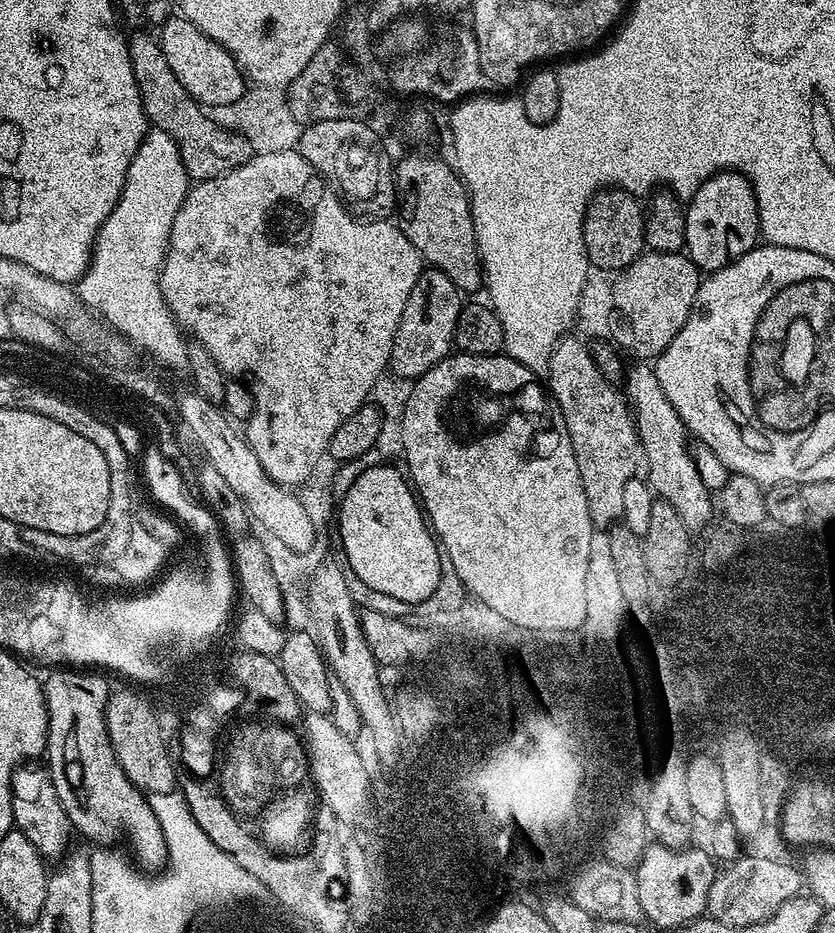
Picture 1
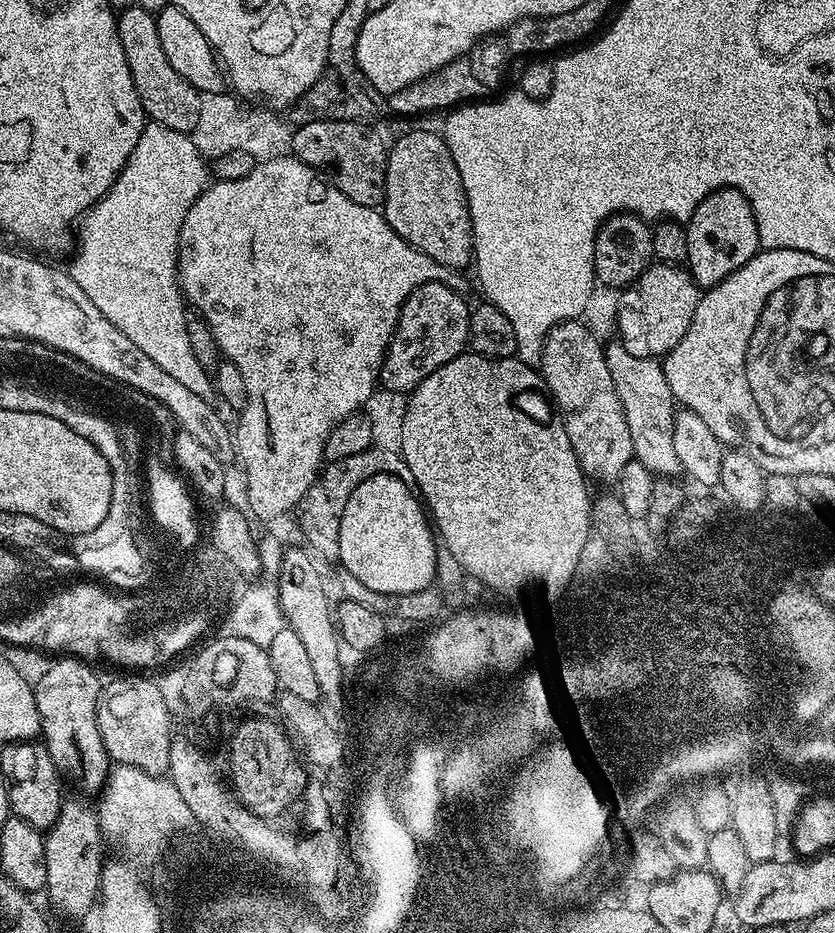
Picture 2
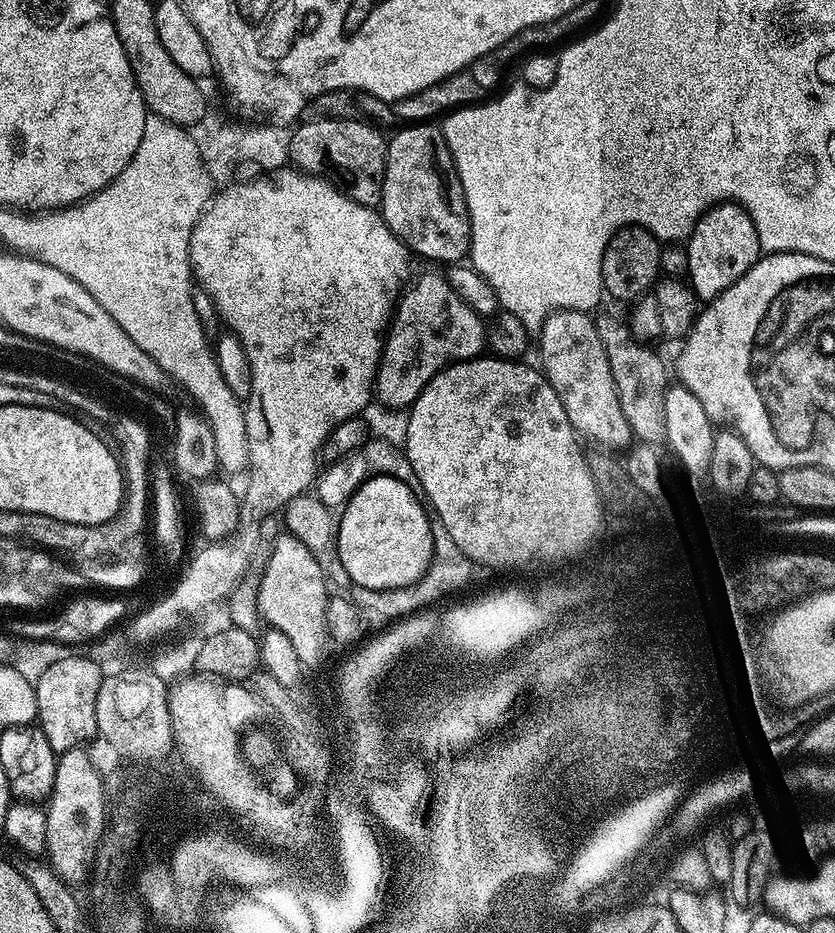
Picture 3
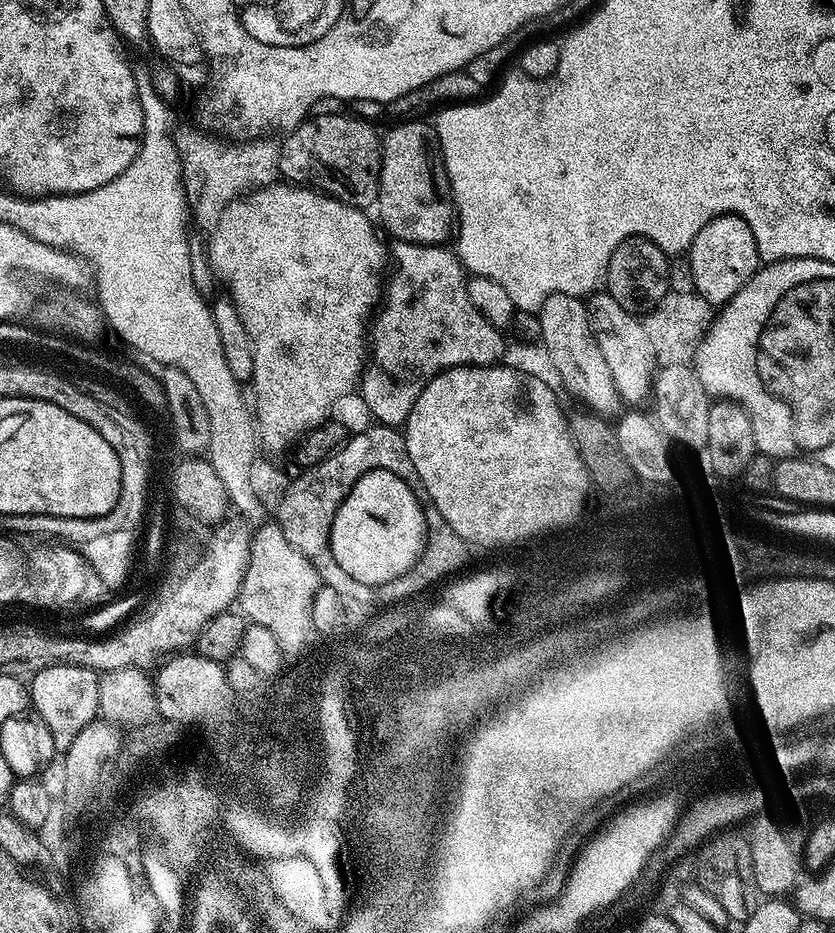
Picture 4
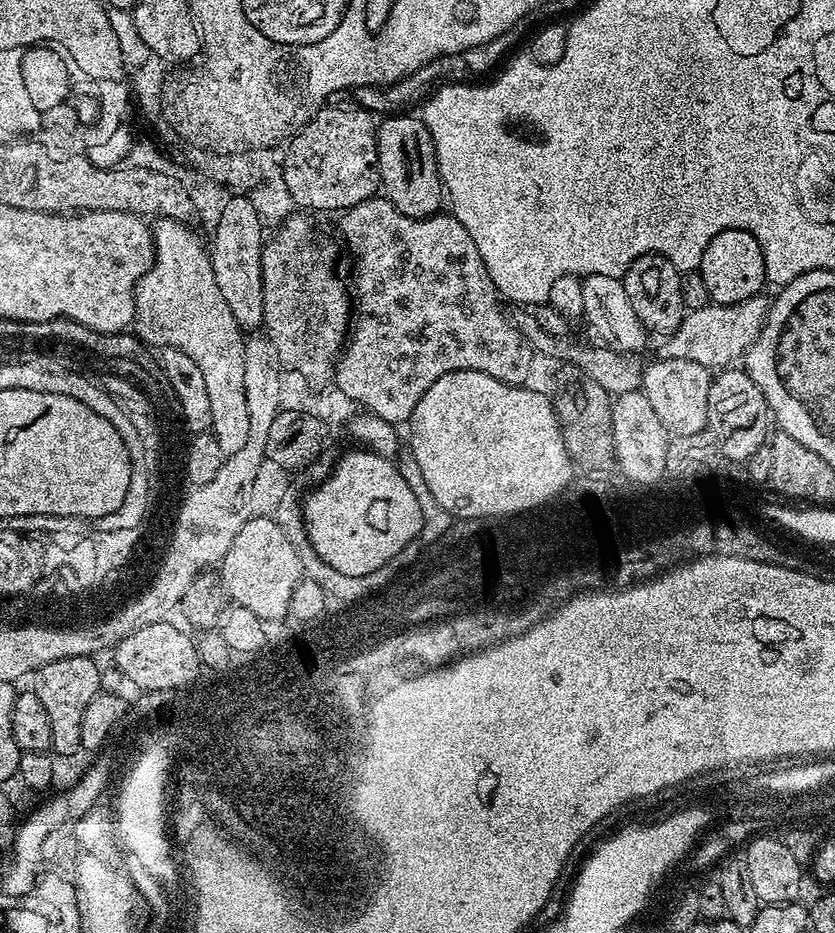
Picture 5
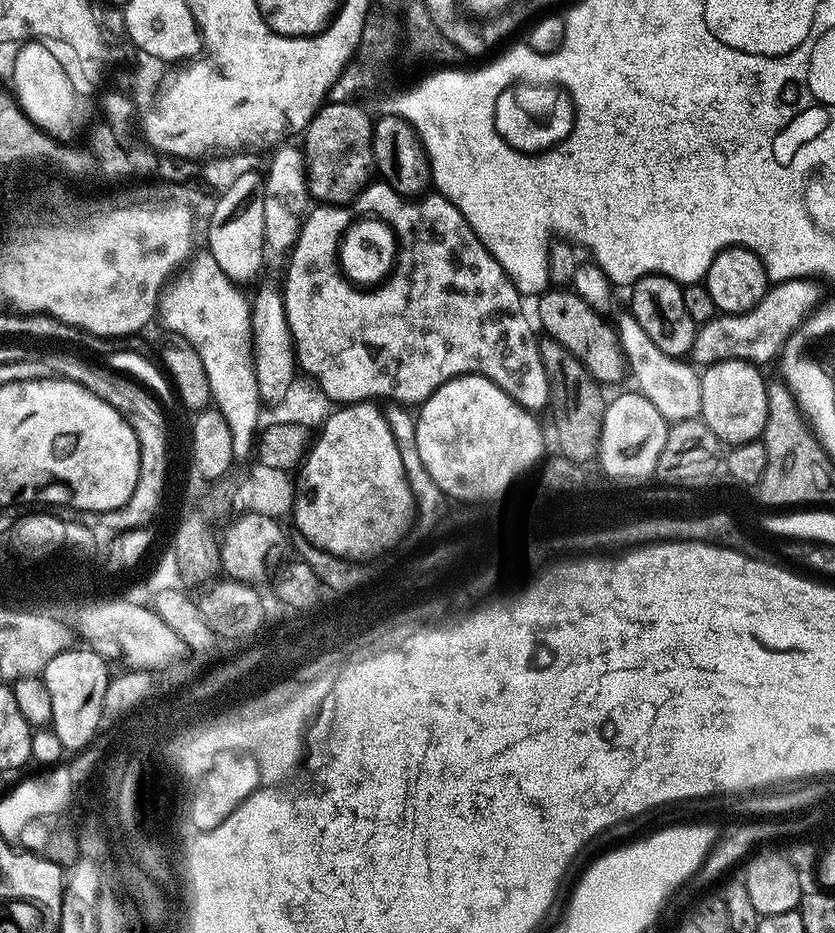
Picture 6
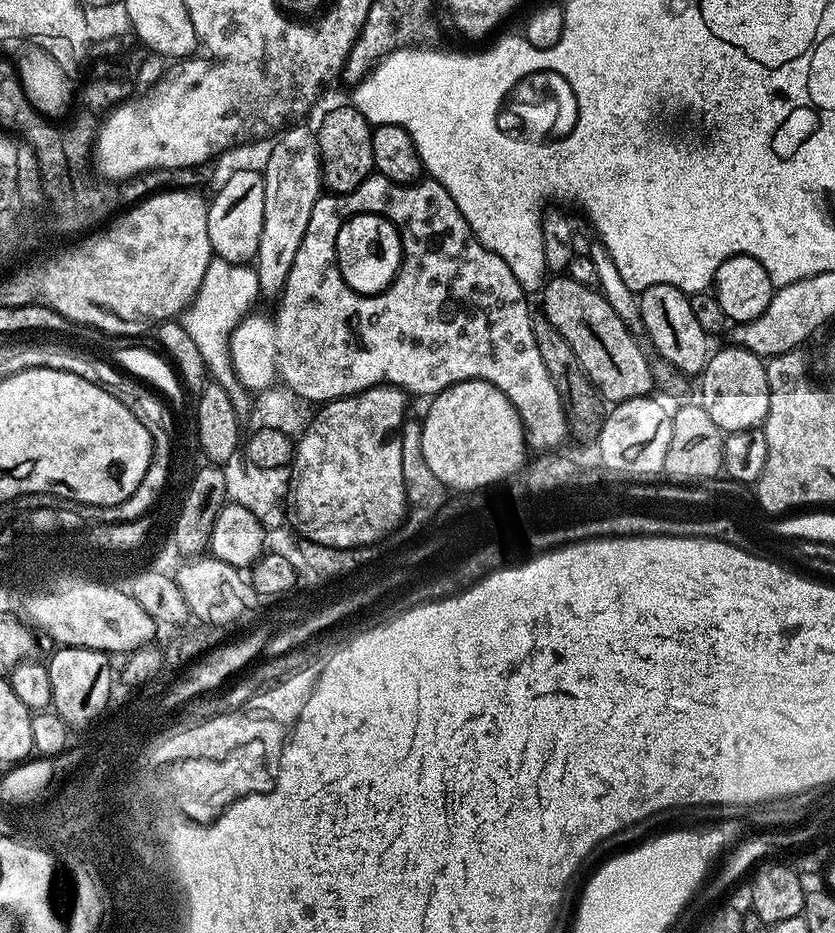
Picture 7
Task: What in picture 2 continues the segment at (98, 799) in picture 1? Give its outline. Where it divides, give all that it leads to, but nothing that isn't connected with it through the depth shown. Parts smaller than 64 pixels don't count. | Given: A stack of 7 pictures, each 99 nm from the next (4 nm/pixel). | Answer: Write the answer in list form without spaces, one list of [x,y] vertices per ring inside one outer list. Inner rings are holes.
[[[80,658],[57,659],[51,669],[43,675],[42,680],[34,684],[34,691],[42,721],[42,743],[47,748],[50,758],[61,773],[68,775],[69,772],[80,783],[82,791],[99,793],[108,781],[110,761],[102,742],[102,734],[98,730],[96,717],[102,699],[102,680],[96,677],[95,670],[88,664],[91,663]]]

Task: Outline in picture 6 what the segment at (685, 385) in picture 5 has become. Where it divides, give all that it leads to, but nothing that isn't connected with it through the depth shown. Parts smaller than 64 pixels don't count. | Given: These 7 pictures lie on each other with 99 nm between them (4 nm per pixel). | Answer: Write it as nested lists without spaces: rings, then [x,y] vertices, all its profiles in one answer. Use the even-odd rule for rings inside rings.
[[[624,312],[616,322],[617,336],[628,363],[629,373],[636,378],[637,389],[648,401],[658,407],[664,420],[670,424],[678,421],[697,419],[701,410],[701,380],[699,371],[679,357],[669,356],[654,345],[642,326],[638,325],[631,313]]]

